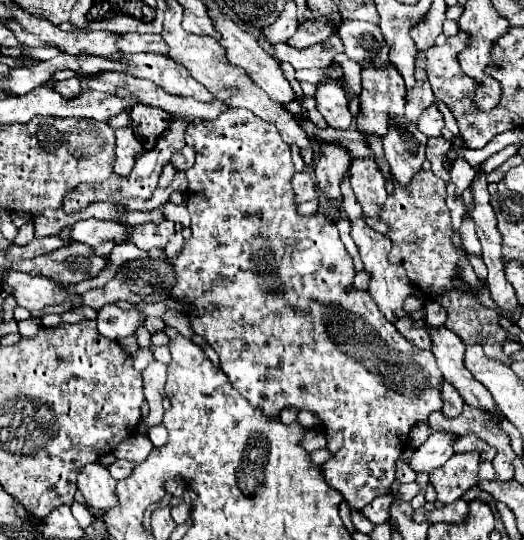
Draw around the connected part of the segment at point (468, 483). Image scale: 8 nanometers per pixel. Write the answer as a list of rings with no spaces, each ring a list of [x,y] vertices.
[[[462,452],[454,454],[442,468],[430,472],[430,484],[434,486],[438,500],[442,504],[450,504],[458,500],[466,490],[476,486],[478,464],[478,452]]]

